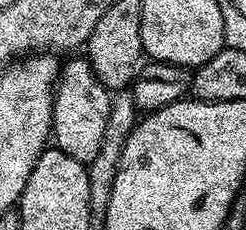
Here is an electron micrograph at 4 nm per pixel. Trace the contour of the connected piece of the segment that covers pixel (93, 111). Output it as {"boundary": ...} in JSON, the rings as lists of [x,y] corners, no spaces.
{"boundary":[[[85,58],[70,60],[61,65],[60,75],[54,94],[54,113],[52,114],[52,140],[68,158],[89,165],[100,151],[100,142],[104,138],[104,126],[108,126],[111,89],[105,88],[92,70],[90,61]]]}

